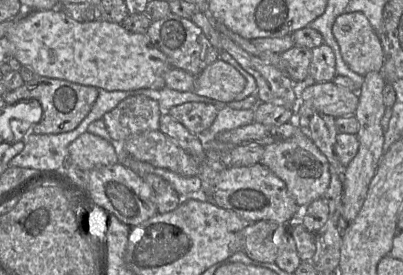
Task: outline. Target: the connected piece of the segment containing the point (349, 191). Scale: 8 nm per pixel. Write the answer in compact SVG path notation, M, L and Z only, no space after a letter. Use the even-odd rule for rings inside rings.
M373 71L364 76L363 84L358 90L358 105L354 116L358 121L358 132L356 136L359 147L356 156L346 166L343 175L342 217L346 224L351 223L358 215L365 201L369 185L375 175L378 163L383 155L385 133L381 126L381 119L387 108L383 100L383 90L386 83L382 71Z

